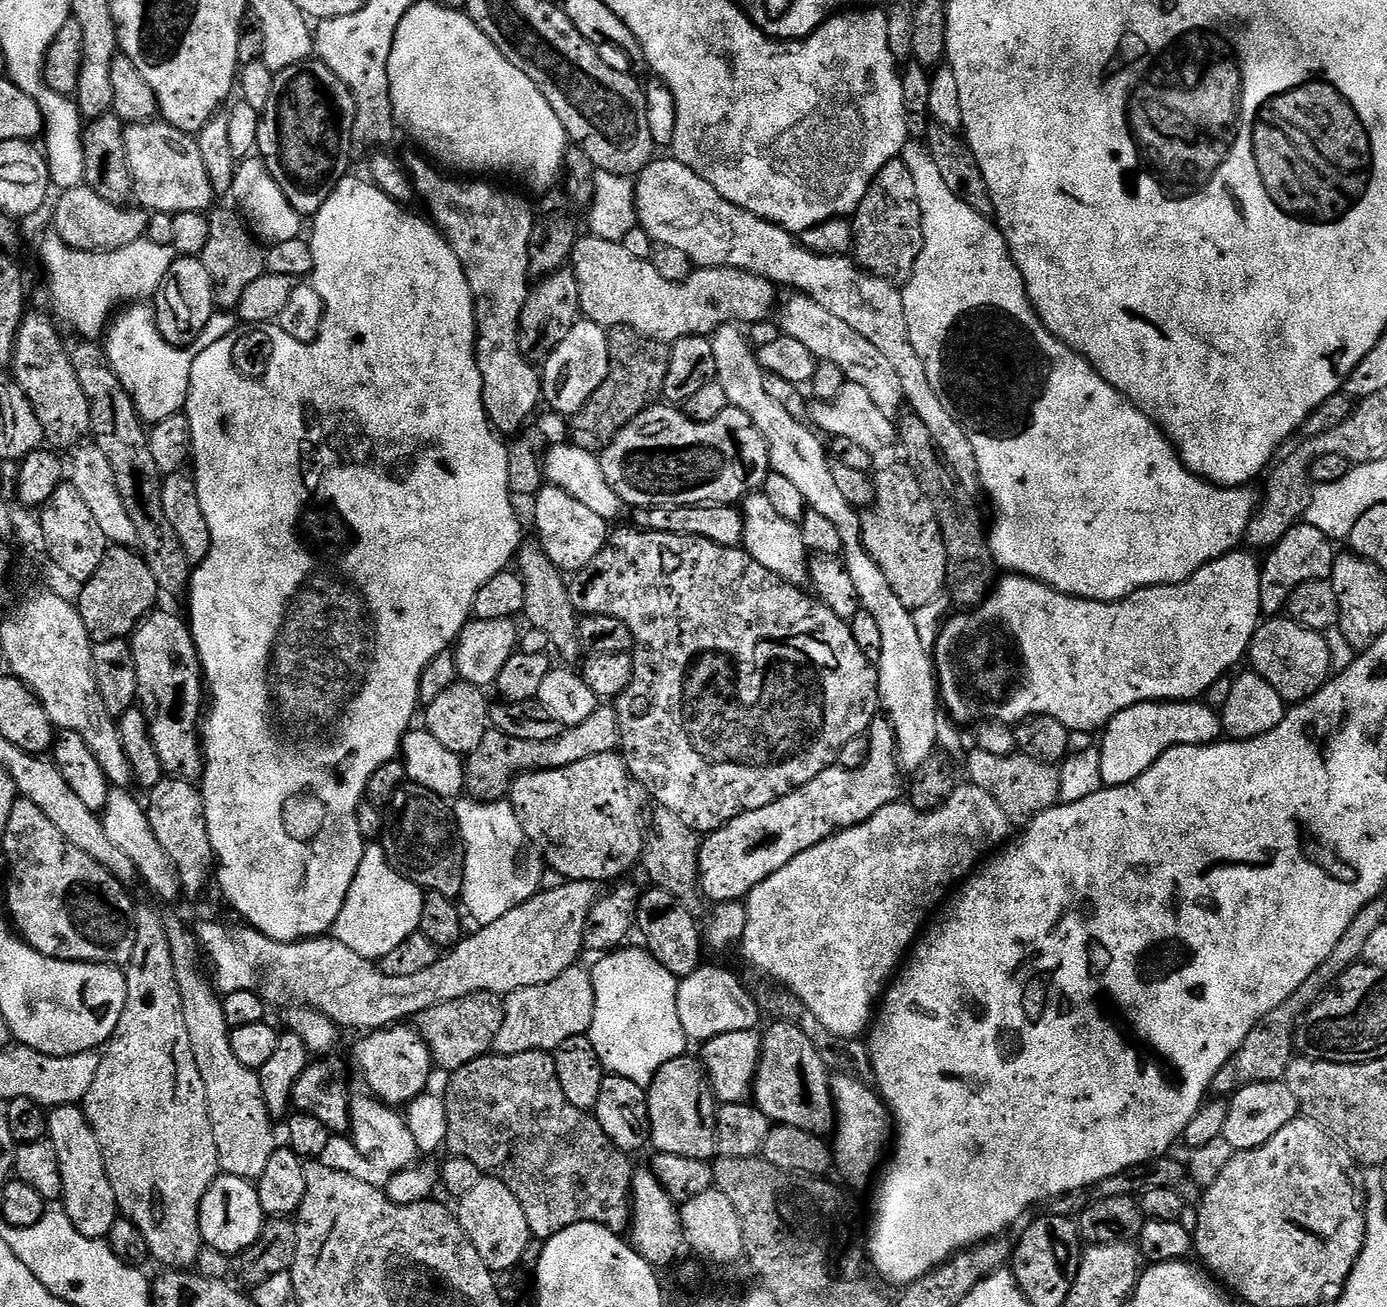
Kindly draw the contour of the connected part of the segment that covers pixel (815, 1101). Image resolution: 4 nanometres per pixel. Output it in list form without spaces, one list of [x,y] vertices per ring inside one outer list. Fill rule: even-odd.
[[[772,1022],[769,1025],[768,1033],[765,1031],[762,1036],[762,1054],[756,1083],[752,1086],[756,1108],[762,1110],[773,1125],[794,1126],[818,1137],[827,1137],[836,1126],[828,1068],[822,1058],[818,1058],[818,1050],[814,1050],[810,1038],[806,1038],[796,1024]]]

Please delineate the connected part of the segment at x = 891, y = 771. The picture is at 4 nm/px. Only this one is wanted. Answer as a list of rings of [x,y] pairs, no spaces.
[[[878,714],[872,720],[867,733],[868,757],[862,766],[857,768],[842,768],[833,766],[822,770],[818,778],[810,778],[802,786],[798,786],[790,794],[770,802],[770,806],[762,806],[762,810],[750,810],[738,818],[734,818],[726,826],[722,826],[716,832],[707,833],[703,837],[700,846],[700,894],[706,901],[712,900],[713,905],[743,901],[770,874],[782,870],[798,854],[818,846],[826,838],[836,835],[844,828],[853,828],[862,822],[866,822],[878,810],[882,810],[888,804],[897,803],[900,796],[900,776],[902,769],[900,759],[896,753],[896,735],[894,726],[888,720],[887,715]]]

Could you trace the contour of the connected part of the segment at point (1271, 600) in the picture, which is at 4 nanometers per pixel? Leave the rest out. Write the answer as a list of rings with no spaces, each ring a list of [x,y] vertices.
[[[1306,523],[1294,525],[1267,553],[1268,557],[1263,557],[1260,570],[1260,611],[1265,617],[1276,618],[1288,607],[1290,594],[1302,586],[1302,582],[1311,580],[1326,580],[1331,577],[1332,567],[1336,561],[1338,552],[1334,550],[1334,541],[1322,530]]]

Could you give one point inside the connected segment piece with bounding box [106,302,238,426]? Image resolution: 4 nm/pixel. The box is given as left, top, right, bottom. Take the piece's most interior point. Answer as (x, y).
(157, 375)

